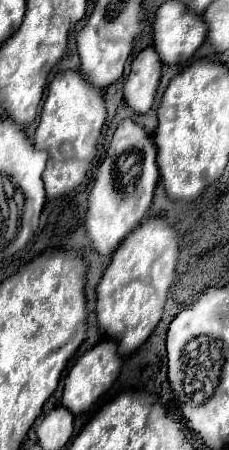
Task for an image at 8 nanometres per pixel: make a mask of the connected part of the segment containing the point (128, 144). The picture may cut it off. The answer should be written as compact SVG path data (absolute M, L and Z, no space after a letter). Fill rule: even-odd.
M124 119L110 141L106 159L102 161L96 175L96 183L88 195L86 233L92 241L92 247L100 255L114 253L116 247L124 241L124 237L142 223L152 203L158 177L160 173L156 165L154 141L132 119Z

